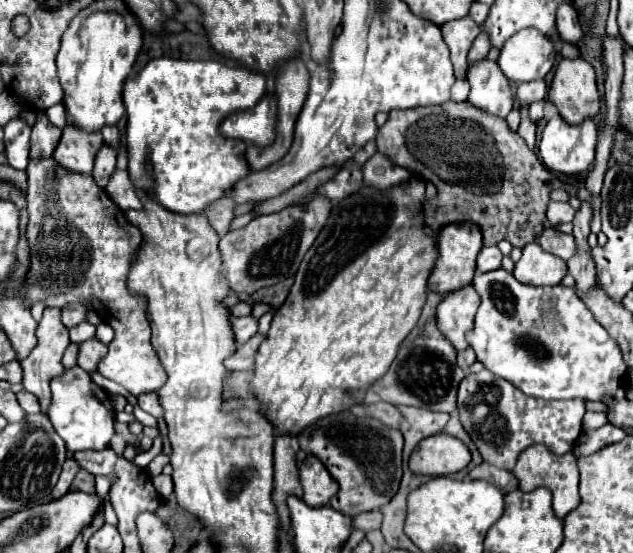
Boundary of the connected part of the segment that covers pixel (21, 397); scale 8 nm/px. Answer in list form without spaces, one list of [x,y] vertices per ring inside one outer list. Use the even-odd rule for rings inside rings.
[[[20,391],[20,393],[16,393],[16,397],[18,397],[20,407],[22,407],[26,413],[40,413],[38,399],[36,399],[32,393],[28,393],[28,391]]]

